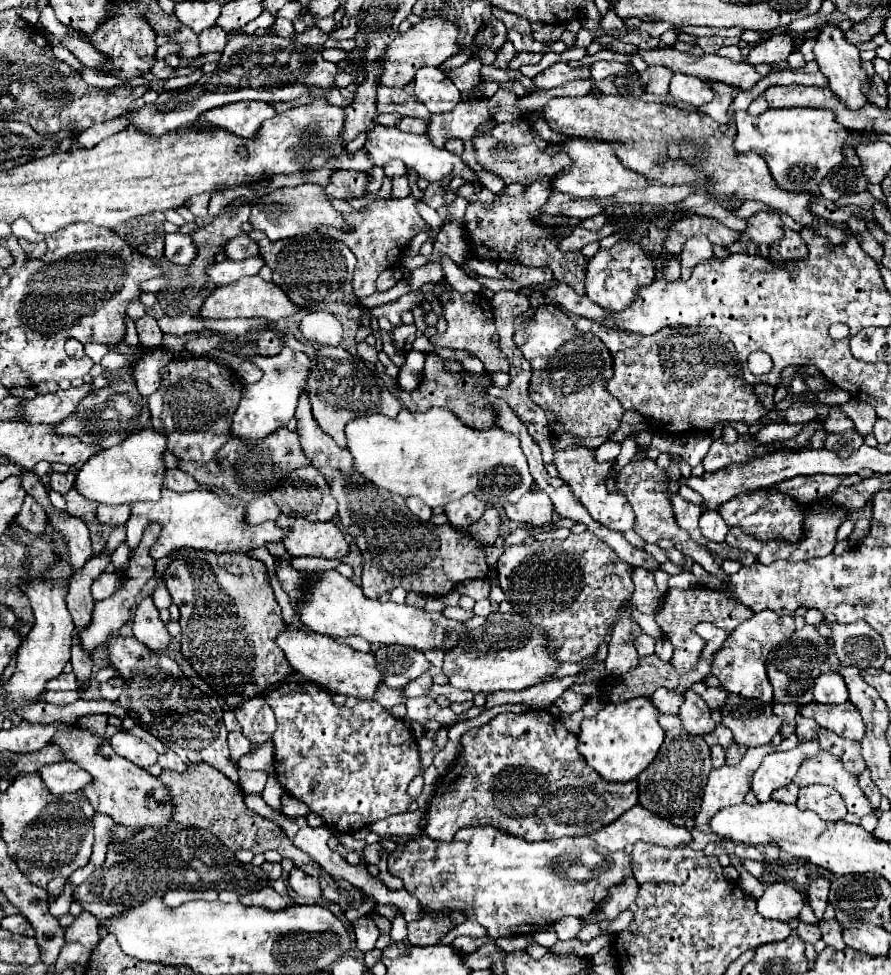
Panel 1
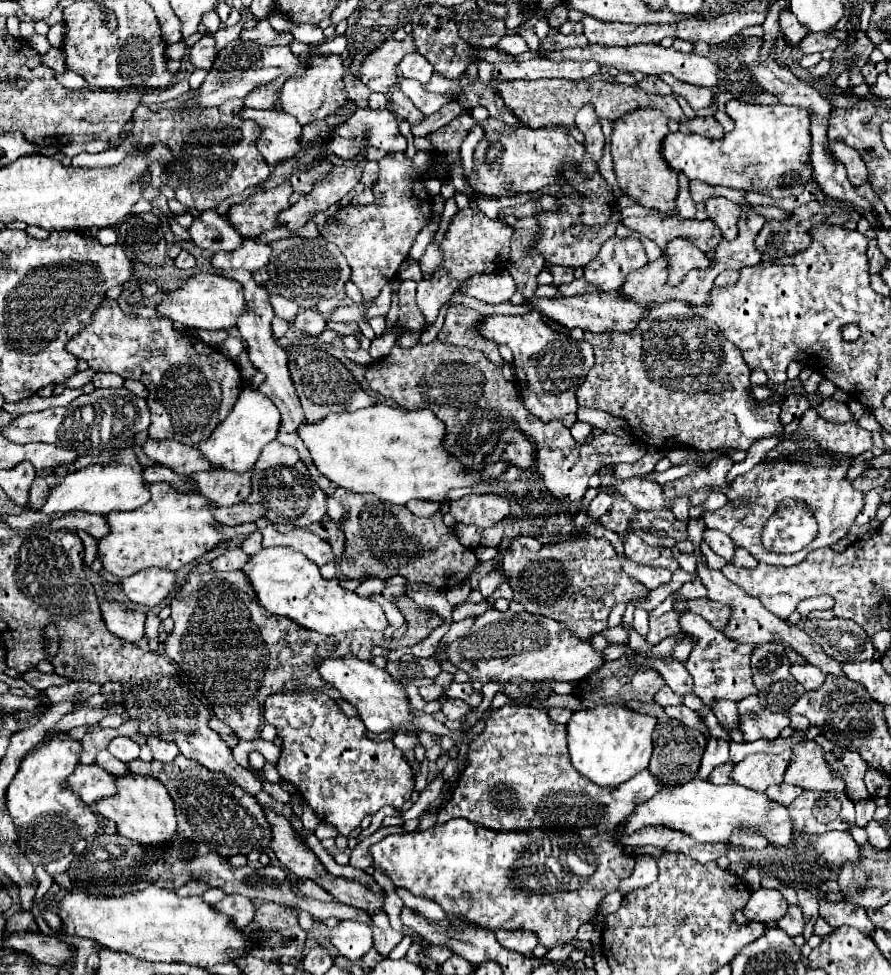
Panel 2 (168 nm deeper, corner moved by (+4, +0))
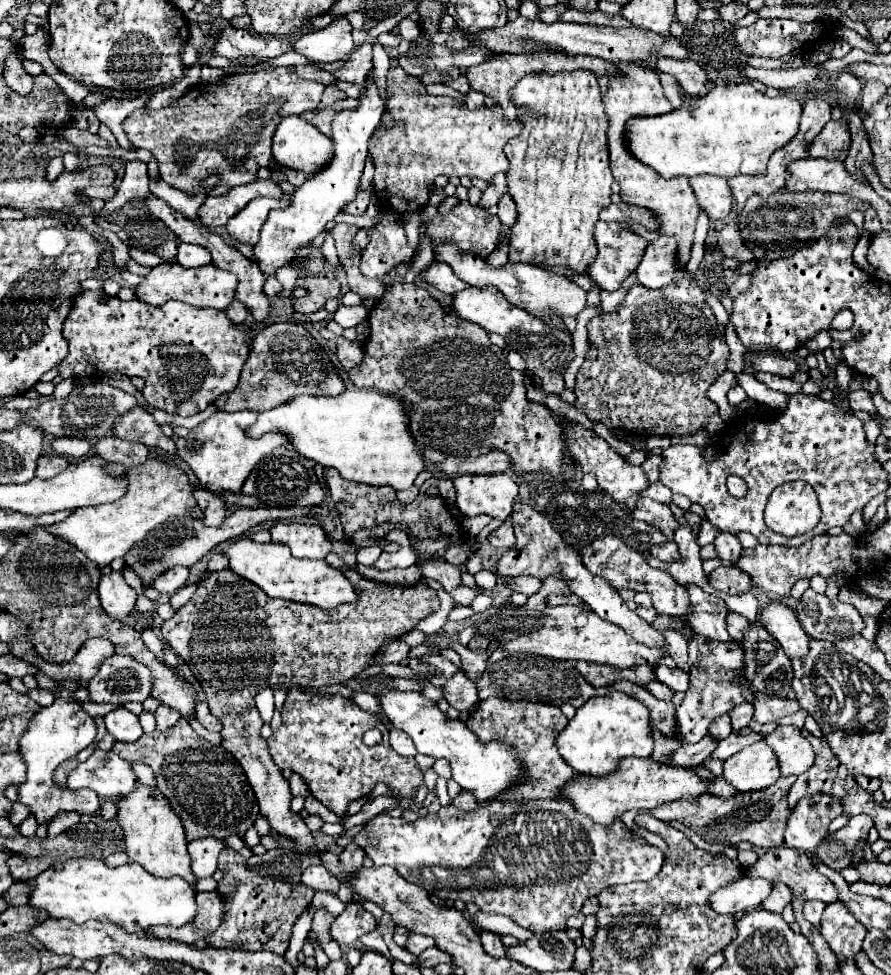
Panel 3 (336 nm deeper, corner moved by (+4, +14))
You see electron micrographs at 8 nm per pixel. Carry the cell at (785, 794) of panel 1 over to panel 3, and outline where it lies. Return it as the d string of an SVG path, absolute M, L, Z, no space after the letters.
M793 776L779 778L769 788L763 788L761 792L743 792L737 794L731 800L705 794L697 804L661 804L649 814L663 822L681 822L689 830L693 830L697 836L711 844L725 844L725 846L737 846L739 842L751 842L757 848L777 848L783 844L783 830L789 818L789 804L787 794L793 786Z

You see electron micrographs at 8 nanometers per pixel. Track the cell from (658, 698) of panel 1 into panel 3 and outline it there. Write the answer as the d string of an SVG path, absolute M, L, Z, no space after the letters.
M657 666L655 668L657 672L657 680L663 682L665 686L669 686L671 690L679 692L679 690L685 690L687 684L689 684L689 676L685 672L681 672L679 668L667 668L667 666Z

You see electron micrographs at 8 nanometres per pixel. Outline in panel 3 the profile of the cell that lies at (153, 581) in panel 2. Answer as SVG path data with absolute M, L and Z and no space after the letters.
M173 566L167 572L159 574L155 580L151 580L149 588L157 590L161 594L173 594L175 590L179 590L185 584L187 576L189 576L189 568L185 568L185 566Z

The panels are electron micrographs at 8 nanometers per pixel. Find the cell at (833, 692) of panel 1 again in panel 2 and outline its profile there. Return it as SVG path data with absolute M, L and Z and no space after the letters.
M791 664L791 674L805 686L805 690L815 690L825 682L825 674L811 664Z

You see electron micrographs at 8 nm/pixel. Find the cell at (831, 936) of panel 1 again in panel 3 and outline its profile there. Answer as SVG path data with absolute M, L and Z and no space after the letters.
M811 900L811 902L805 902L805 908L803 908L803 916L813 924L813 926L817 926L819 922L821 922L821 914L823 914L823 910L825 910L827 906L825 904L821 904L821 902L815 902L815 900Z

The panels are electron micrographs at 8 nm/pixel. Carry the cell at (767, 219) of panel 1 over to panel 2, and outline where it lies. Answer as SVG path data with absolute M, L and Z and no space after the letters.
M709 198L705 202L709 220L713 220L725 240L735 240L737 238L737 220L739 220L739 206L735 202L729 202L725 198Z

